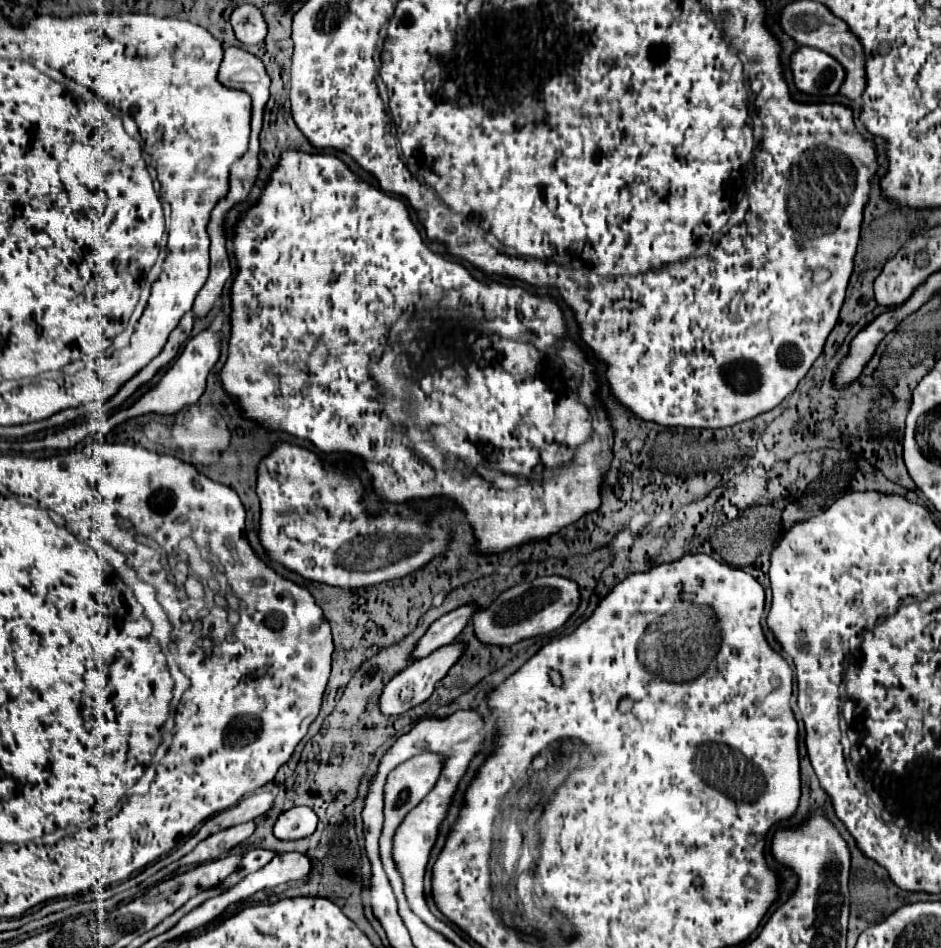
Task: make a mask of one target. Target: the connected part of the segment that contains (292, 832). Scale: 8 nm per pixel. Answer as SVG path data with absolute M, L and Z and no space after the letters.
M293 806L277 818L273 832L279 840L299 840L311 836L315 828L317 814L307 806Z

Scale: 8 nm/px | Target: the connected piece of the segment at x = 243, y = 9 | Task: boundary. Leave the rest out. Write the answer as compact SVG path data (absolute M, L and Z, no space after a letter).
M243 4L233 10L231 24L241 44L259 44L267 36L267 22L261 10L253 4Z

